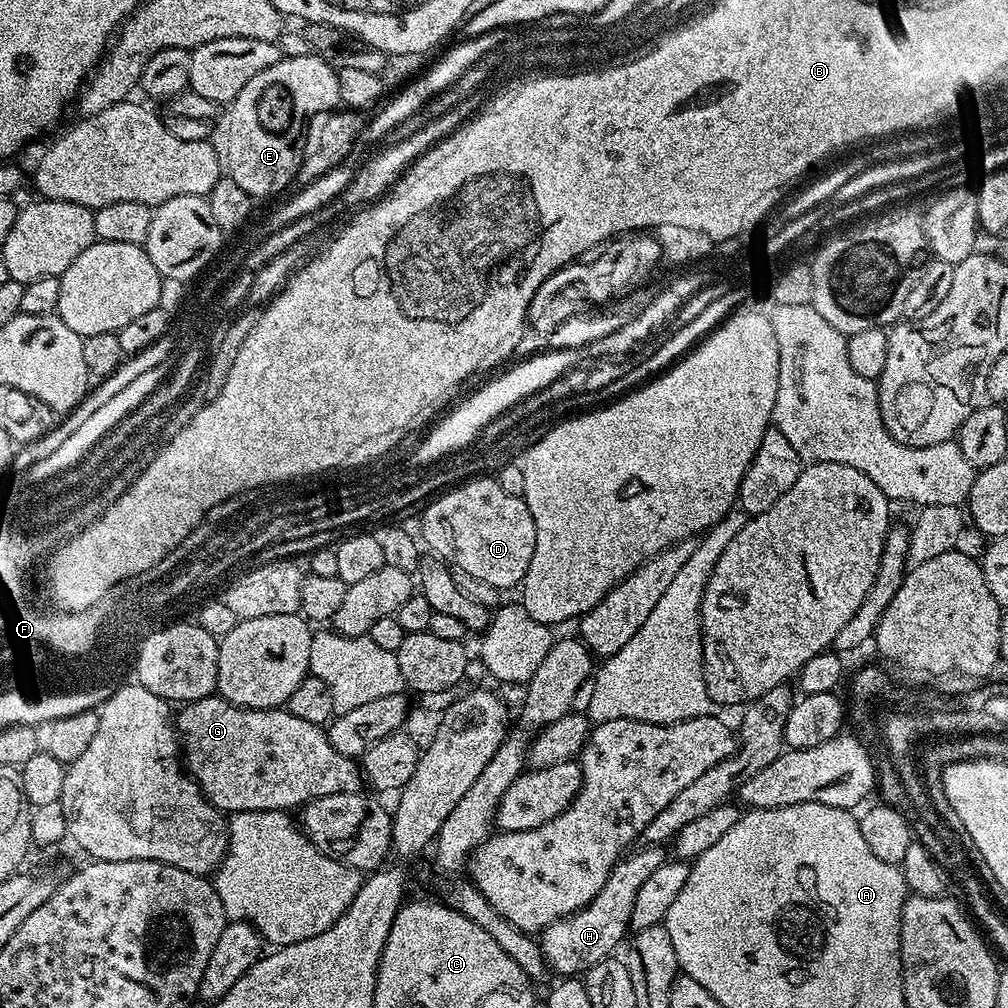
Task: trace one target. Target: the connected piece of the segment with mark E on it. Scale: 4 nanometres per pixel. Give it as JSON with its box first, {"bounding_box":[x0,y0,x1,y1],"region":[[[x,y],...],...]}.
{"bounding_box":[226,54,340,200],"region":[[[309,54],[306,56],[287,56],[285,55],[279,62],[270,66],[268,69],[262,70],[256,77],[252,78],[246,86],[242,88],[238,93],[236,99],[231,103],[230,109],[230,128],[228,130],[228,144],[226,146],[228,150],[228,156],[226,152],[226,170],[231,179],[246,191],[246,193],[253,196],[255,199],[260,200],[272,193],[274,193],[286,180],[289,181],[295,174],[292,168],[295,168],[296,160],[298,160],[298,154],[296,154],[296,146],[290,146],[294,142],[294,138],[298,136],[298,130],[300,130],[300,124],[302,124],[302,118],[308,116],[308,112],[312,112],[312,108],[321,108],[323,112],[331,113],[333,109],[340,104],[340,78],[337,69],[333,67],[331,63],[323,55]]]}

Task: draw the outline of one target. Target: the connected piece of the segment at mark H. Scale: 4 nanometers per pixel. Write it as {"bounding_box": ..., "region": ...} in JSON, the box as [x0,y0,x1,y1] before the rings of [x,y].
{"bounding_box":[539,846,664,978],"region":[[[640,846],[629,851],[617,862],[614,870],[610,870],[606,886],[598,890],[598,894],[590,903],[573,916],[562,918],[544,929],[539,937],[540,948],[553,973],[561,972],[559,975],[564,978],[579,977],[587,972],[590,966],[609,959],[615,953],[612,951],[620,943],[625,943],[630,932],[630,910],[634,910],[634,897],[638,895],[638,890],[644,885],[646,878],[650,878],[650,874],[654,874],[654,870],[664,864],[664,850],[660,846]]]}

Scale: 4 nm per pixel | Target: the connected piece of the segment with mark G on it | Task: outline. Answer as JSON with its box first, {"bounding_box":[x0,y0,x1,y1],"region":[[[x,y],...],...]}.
{"bounding_box":[174,694,362,814],"region":[[[219,694],[204,696],[201,700],[193,700],[185,703],[180,713],[175,713],[174,728],[182,737],[182,744],[188,747],[188,764],[186,760],[186,771],[198,787],[202,794],[210,801],[222,814],[234,812],[283,812],[285,810],[299,809],[307,802],[318,799],[320,796],[338,794],[339,792],[355,792],[362,784],[362,768],[353,757],[346,754],[338,754],[334,746],[328,740],[327,731],[321,725],[314,722],[302,722],[302,718],[294,718],[283,707],[279,708],[243,708],[241,704],[232,704]]]}

